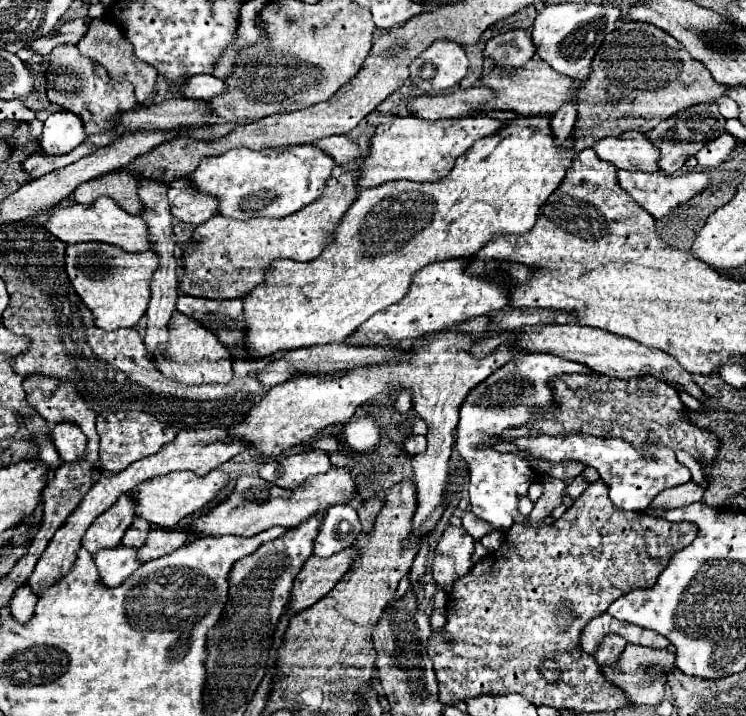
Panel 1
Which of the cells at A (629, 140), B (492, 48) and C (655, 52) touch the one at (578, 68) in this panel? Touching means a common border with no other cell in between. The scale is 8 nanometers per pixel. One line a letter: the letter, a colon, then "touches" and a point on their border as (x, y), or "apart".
A: apart
B: touches (533, 41)
C: touches (595, 54)

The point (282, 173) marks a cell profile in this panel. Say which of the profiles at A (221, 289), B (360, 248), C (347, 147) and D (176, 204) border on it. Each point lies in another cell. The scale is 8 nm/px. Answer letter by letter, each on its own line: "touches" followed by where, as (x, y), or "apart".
A: touches (284, 216)
B: apart
C: touches (323, 152)
D: touches (207, 195)

